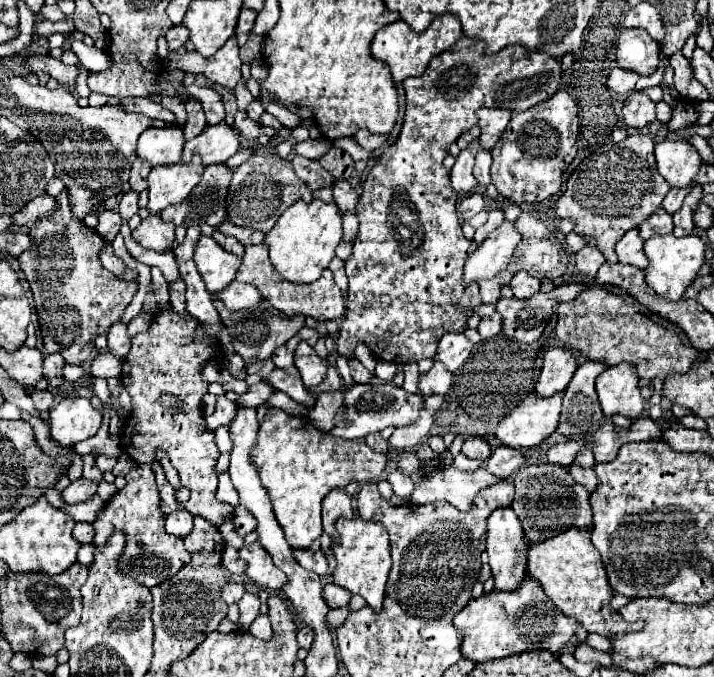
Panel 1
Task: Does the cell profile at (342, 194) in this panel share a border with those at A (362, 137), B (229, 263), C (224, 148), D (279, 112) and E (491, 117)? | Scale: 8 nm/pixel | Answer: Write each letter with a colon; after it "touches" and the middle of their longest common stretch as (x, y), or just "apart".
A: apart
B: apart
C: apart
D: apart
E: apart

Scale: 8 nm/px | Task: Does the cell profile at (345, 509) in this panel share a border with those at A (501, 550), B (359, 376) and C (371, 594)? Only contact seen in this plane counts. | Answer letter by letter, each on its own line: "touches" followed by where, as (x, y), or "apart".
A: apart
B: apart
C: touches (336, 528)

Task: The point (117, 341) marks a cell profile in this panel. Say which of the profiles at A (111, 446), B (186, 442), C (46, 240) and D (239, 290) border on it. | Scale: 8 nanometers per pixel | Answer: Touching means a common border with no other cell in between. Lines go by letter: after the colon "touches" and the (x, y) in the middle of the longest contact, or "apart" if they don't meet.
A: apart
B: touches (128, 350)
C: touches (112, 324)
D: apart

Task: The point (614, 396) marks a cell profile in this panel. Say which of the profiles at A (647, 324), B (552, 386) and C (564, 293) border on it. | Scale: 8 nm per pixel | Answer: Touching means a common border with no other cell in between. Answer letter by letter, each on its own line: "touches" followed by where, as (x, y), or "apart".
A: touches (627, 363)
B: apart
C: apart

